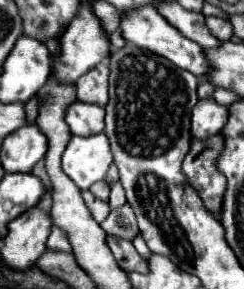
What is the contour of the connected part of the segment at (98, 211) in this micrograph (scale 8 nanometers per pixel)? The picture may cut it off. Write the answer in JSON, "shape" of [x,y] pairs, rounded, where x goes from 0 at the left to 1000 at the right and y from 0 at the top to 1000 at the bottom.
{"shape":[[[344,661],[344,668],[336,668],[336,682],[344,682],[352,716],[369,723],[369,737],[377,737],[385,765],[393,765],[393,772],[418,772],[418,765],[443,751],[443,737],[451,737],[443,702],[426,702],[426,696],[393,689],[393,682],[385,682],[369,661]]]}

